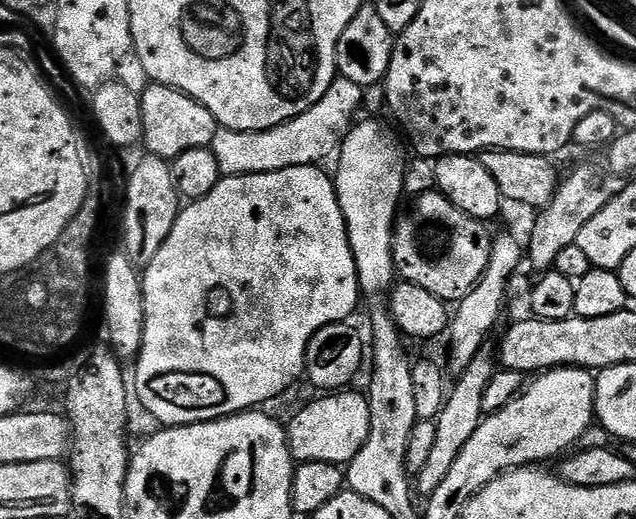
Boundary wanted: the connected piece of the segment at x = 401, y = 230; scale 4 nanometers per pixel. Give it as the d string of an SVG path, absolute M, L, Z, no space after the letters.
M437 189L413 196L409 202L399 210L394 220L394 270L405 282L428 289L428 293L447 304L457 304L458 300L472 293L486 271L492 242L492 235L486 232L487 224L483 220L468 217L464 209L456 209L456 205L452 205L452 201L444 198Z

